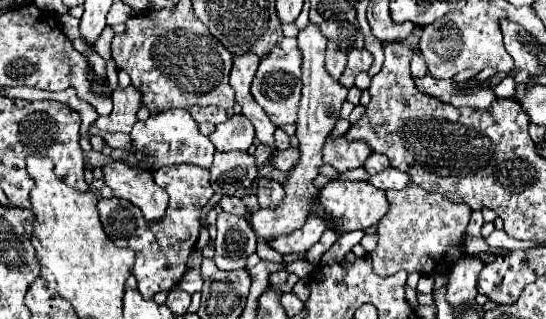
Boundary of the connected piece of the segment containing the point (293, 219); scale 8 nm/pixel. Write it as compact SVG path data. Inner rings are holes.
M309 23L305 29L301 29L299 35L297 35L297 41L299 41L297 47L299 47L301 57L303 57L303 63L301 63L301 69L303 69L303 75L301 75L301 79L303 79L303 95L301 95L301 101L299 101L299 119L297 119L297 131L295 131L295 135L299 139L299 147L297 147L299 149L299 161L297 161L297 165L293 169L287 171L287 177L281 183L283 189L285 189L283 201L273 209L255 211L253 217L251 217L253 231L257 235L263 235L265 239L271 237L271 235L285 235L285 233L293 233L295 229L301 229L311 215L317 215L317 217L325 219L327 227L333 227L333 221L325 213L325 209L319 203L313 203L313 199L319 195L319 189L315 187L313 181L319 175L319 169L323 165L321 147L323 147L327 135L331 133L331 129L335 127L335 123L339 119L341 105L347 99L349 89L339 87L339 83L327 73L327 69L325 69L325 45L327 45L327 39L321 35L317 25Z

